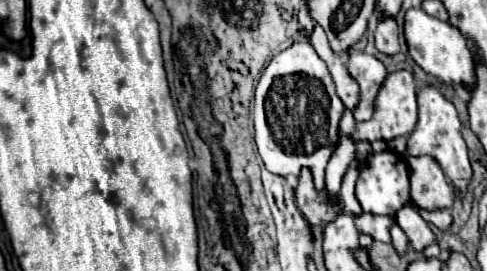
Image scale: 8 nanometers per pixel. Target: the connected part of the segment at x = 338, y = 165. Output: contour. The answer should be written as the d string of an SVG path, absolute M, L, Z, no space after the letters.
M341 135L341 143L335 149L335 155L333 155L331 163L327 165L327 187L325 187L325 193L329 197L339 197L341 181L343 181L343 175L349 169L351 161L359 161L359 159L367 157L369 151L371 151L369 143L355 143L351 139L347 139L345 135Z

